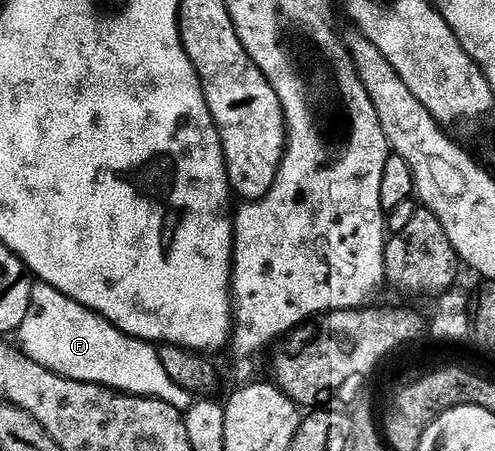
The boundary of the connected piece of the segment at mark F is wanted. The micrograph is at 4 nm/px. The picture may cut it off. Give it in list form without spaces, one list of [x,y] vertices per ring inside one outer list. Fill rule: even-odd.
[[[33,283],[30,306],[18,329],[19,336],[25,357],[67,380],[100,384],[130,396],[151,396],[181,410],[194,403],[193,393],[175,384],[170,374],[166,374],[159,351],[149,341],[120,332],[103,316],[49,284]]]

